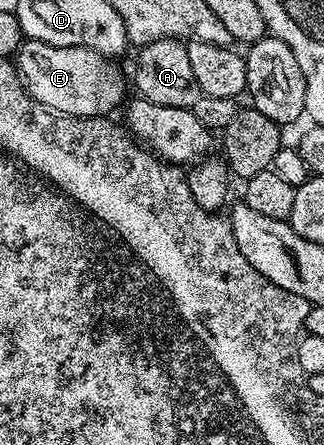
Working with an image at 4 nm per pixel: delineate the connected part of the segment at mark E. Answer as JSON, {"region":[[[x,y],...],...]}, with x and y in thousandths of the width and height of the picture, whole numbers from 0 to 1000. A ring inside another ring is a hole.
{"region":[[[102,90],[71,92],[49,124],[49,155],[80,209],[120,238],[173,256],[207,256],[213,265],[340,261],[364,236],[364,245],[380,236],[395,175],[352,146],[318,121],[256,103],[151,103]]]}

